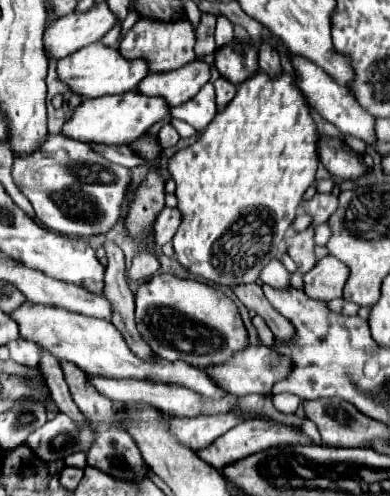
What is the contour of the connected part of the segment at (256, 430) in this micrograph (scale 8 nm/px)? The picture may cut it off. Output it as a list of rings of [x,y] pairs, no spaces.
[[[256,418],[256,420],[246,420],[238,426],[234,426],[232,430],[228,430],[226,434],[222,434],[222,438],[214,440],[210,446],[198,450],[198,456],[208,462],[210,466],[216,466],[218,470],[230,462],[236,462],[238,458],[246,458],[250,454],[256,454],[260,450],[266,450],[270,446],[286,446],[286,444],[302,444],[302,442],[310,442],[310,438],[304,434],[302,428],[294,426],[294,424],[282,424],[282,422],[272,422],[272,420],[264,420],[264,418]]]

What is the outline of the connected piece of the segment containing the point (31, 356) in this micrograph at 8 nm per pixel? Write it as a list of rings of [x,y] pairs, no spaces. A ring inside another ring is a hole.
[[[14,340],[6,344],[9,350],[10,359],[19,364],[35,367],[38,365],[38,346],[34,342],[26,340]]]

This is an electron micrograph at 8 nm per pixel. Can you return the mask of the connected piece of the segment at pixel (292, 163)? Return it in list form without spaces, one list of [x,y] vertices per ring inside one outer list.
[[[258,70],[254,78],[242,82],[236,96],[214,116],[198,142],[176,152],[168,164],[178,186],[178,210],[184,216],[172,238],[178,262],[216,284],[234,286],[256,282],[260,270],[278,256],[280,242],[296,218],[298,204],[314,182],[320,164],[318,142],[316,122],[310,114],[306,96],[296,88],[296,78],[292,74],[282,70],[276,78],[270,78]]]

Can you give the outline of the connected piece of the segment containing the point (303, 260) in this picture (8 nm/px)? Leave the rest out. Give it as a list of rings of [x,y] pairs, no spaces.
[[[306,228],[306,230],[302,230],[302,232],[296,232],[296,234],[284,238],[286,252],[288,252],[288,256],[296,262],[300,274],[306,274],[306,272],[316,264],[316,258],[314,258],[314,240],[312,240],[312,236],[314,236],[314,230]]]

